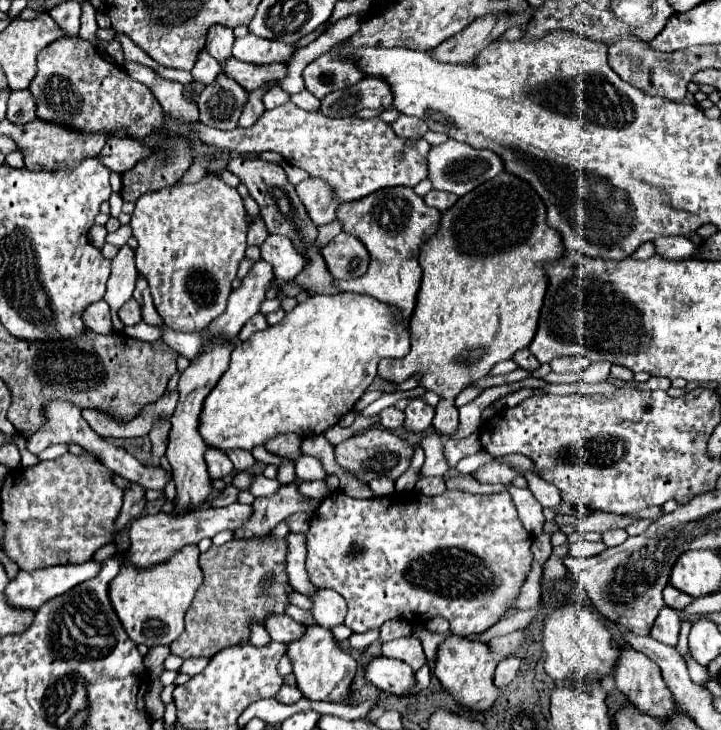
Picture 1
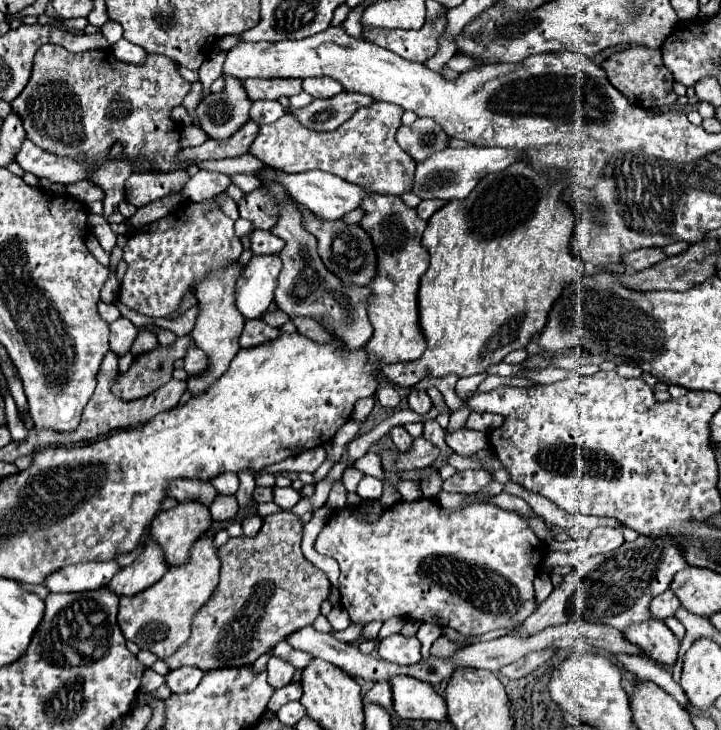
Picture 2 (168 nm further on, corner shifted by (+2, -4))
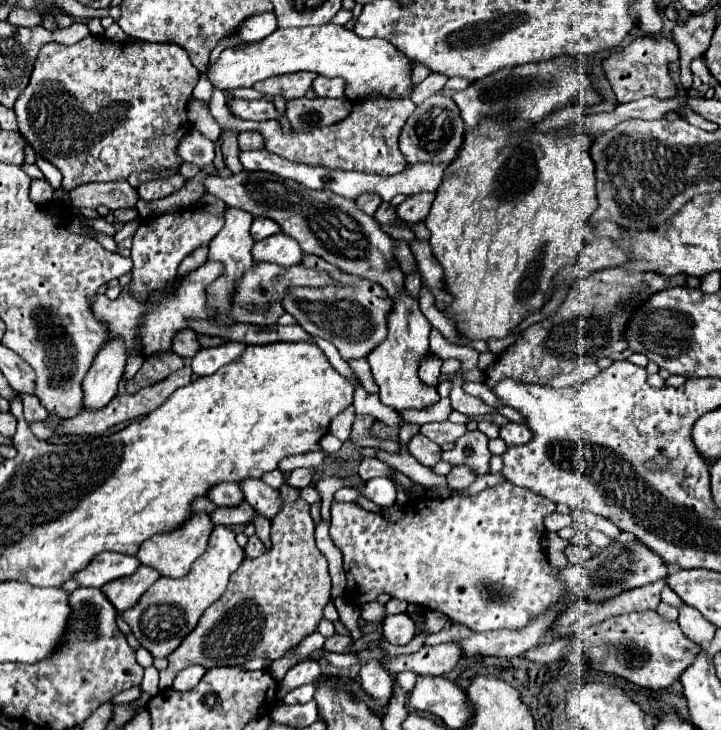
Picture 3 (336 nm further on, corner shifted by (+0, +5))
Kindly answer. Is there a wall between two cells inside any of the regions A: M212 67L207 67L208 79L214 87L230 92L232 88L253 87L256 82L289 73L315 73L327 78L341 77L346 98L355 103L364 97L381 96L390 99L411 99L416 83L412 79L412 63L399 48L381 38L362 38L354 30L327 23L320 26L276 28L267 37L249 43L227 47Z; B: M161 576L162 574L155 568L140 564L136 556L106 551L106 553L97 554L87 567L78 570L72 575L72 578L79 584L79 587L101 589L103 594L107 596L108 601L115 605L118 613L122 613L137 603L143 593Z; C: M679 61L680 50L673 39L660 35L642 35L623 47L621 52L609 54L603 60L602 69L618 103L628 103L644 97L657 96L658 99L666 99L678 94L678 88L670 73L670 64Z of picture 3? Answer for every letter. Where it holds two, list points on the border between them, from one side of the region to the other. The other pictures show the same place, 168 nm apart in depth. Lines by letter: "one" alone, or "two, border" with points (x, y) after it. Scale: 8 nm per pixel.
A: one
B: two, border (140, 564), (132, 573), (111, 579), (99, 588)
C: one

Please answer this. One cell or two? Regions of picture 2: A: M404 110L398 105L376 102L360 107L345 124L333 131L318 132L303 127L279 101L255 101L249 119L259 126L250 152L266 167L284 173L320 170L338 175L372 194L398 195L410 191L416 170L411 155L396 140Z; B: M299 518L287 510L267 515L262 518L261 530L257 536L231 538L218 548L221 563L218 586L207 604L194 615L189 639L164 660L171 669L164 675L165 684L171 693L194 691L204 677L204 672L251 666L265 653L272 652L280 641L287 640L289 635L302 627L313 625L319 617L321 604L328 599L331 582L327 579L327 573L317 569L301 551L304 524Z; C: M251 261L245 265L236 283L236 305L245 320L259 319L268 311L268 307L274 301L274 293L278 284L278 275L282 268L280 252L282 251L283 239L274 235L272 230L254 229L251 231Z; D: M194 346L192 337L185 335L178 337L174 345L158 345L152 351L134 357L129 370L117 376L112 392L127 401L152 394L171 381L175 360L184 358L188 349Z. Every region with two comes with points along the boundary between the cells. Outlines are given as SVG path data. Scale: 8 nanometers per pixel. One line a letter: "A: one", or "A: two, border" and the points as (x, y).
A: two, border (286, 112), (278, 119), (259, 126)
B: two, border (171, 670), (189, 665), (204, 671)
C: two, border (279, 254), (265, 254), (252, 255)
D: one

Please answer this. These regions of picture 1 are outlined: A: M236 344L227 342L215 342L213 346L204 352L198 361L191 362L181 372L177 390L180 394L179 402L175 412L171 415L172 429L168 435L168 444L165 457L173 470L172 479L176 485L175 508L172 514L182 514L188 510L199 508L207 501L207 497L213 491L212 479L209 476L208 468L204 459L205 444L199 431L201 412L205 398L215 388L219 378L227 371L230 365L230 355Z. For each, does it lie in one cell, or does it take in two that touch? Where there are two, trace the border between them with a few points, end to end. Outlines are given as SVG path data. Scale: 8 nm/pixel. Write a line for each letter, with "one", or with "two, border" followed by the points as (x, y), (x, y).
A: one

